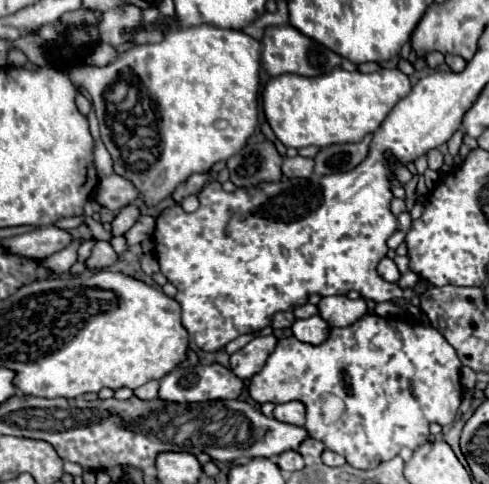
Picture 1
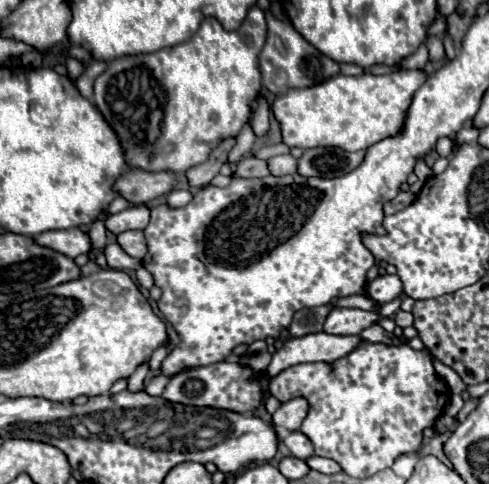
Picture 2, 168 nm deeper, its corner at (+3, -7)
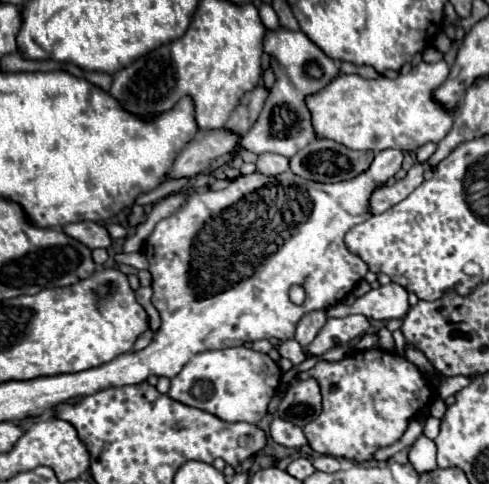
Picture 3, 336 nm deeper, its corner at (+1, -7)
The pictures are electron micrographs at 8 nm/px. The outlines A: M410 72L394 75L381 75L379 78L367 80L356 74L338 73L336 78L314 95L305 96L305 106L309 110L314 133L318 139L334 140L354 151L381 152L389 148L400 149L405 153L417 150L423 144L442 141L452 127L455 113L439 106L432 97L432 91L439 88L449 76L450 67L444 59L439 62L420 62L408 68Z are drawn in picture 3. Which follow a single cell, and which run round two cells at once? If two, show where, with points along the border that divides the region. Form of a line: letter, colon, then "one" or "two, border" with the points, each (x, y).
A: one

